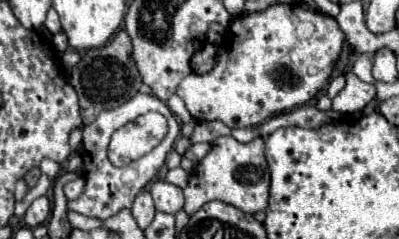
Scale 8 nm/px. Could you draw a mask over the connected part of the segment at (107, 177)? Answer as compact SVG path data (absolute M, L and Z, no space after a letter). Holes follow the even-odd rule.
M136 94L134 98L130 98L128 102L120 104L116 110L102 110L98 114L98 118L84 126L82 130L82 146L84 146L84 152L82 152L82 160L84 160L84 178L86 178L86 190L80 198L76 200L70 200L68 202L68 210L72 212L78 212L78 214L84 214L84 216L92 216L92 218L100 218L100 220L106 220L114 214L118 214L122 208L130 208L132 206L132 200L136 198L138 192L144 190L144 186L158 174L158 170L164 166L166 162L166 156L168 152L174 148L174 142L176 138L180 136L180 126L178 126L178 120L174 118L174 114L168 110L168 106L158 100L154 94ZM146 112L160 112L162 116L166 116L168 120L168 134L164 136L164 140L152 150L148 152L146 156L142 156L140 160L128 164L128 166L122 166L122 168L116 168L110 164L108 156L106 156L106 148L108 148L108 142L110 142L110 136L124 124L128 124L130 120L134 120L136 116L142 116Z

